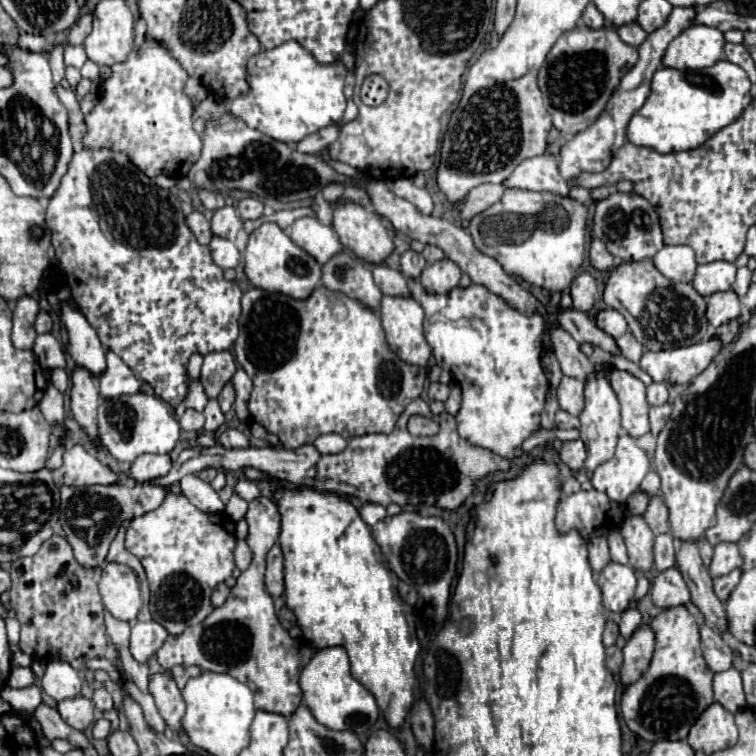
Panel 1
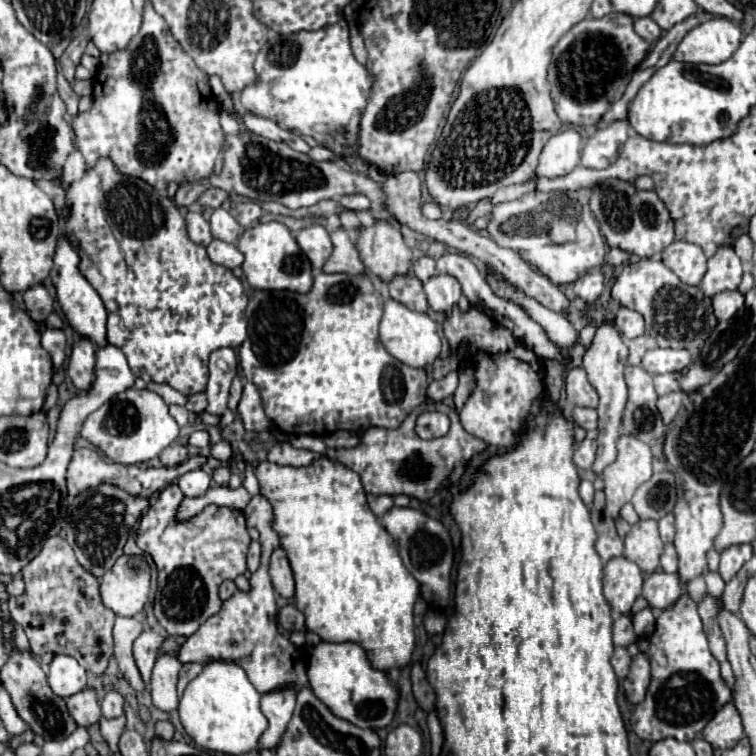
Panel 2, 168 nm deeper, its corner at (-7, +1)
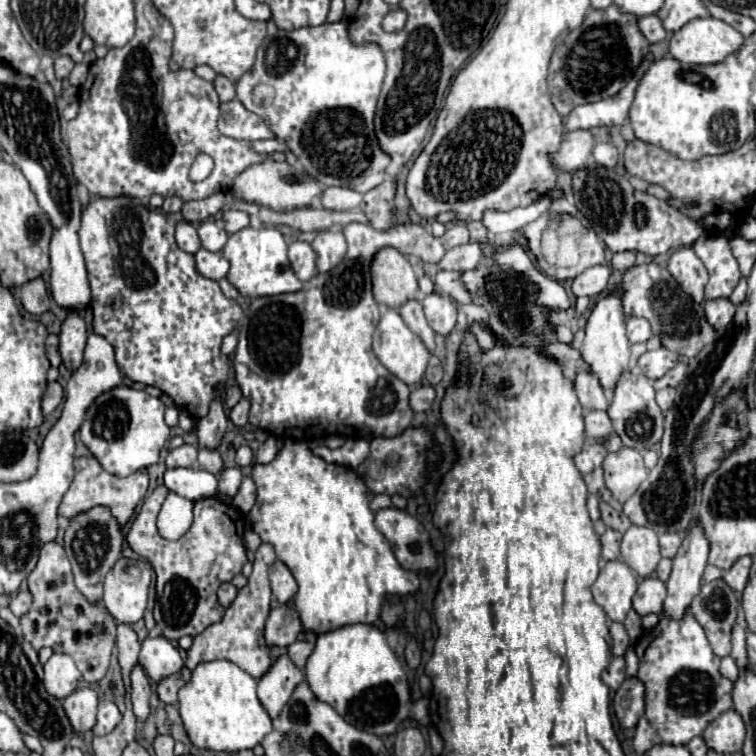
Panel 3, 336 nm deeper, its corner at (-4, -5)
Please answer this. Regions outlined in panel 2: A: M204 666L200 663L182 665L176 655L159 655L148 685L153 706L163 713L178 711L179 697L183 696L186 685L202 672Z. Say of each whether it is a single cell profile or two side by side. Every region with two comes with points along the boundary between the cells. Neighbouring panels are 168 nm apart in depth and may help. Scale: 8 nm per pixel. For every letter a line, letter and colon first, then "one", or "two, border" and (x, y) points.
A: two, border (183, 665), (179, 669), (176, 682), (176, 693), (179, 696)

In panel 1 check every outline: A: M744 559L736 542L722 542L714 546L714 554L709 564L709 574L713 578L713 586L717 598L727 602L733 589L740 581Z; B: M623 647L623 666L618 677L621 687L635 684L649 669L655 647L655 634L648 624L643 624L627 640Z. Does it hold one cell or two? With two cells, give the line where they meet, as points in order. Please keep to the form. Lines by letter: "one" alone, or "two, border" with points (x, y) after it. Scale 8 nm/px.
A: two, border (742, 568), (737, 567), (713, 578)
B: one

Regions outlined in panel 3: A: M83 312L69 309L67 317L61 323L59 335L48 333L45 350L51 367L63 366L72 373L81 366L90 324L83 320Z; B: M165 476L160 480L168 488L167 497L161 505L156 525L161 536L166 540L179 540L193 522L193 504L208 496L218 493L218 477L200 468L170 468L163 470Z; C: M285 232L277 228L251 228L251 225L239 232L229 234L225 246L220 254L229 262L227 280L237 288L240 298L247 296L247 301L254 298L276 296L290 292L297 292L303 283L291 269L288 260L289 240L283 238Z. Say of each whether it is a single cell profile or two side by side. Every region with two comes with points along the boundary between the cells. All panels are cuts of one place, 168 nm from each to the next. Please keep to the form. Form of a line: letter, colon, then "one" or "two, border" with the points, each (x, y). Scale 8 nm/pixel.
A: two, border (59, 335), (58, 352), (62, 365)
B: two, border (168, 491), (172, 490), (194, 502)
C: one

